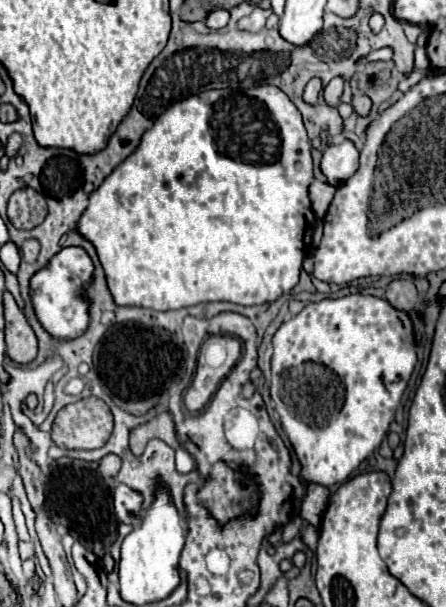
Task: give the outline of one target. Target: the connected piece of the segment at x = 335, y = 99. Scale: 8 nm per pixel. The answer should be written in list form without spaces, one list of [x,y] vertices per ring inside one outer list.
[[[336,77],[334,81],[330,81],[330,83],[324,87],[324,101],[326,101],[330,107],[338,107],[340,95],[342,95],[342,87],[344,87],[344,81],[342,81],[340,77]]]

